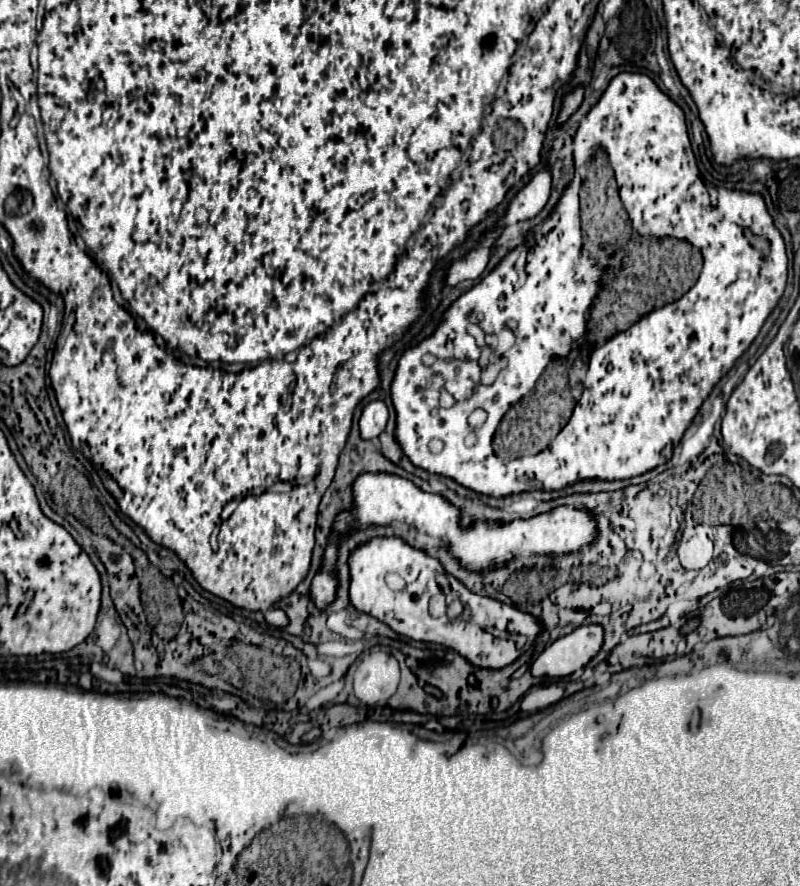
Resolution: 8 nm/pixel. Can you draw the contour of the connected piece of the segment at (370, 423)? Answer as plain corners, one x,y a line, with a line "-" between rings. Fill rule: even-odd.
371,401
369,405
365,405
361,411
361,417
359,417
361,439
377,437
385,429
387,419
389,419
389,413
387,413
387,407
383,401

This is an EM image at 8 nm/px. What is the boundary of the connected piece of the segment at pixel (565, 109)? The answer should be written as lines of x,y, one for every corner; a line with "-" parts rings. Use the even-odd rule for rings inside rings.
577,85
573,91
563,95
559,117
557,117
557,127
561,127
563,123
567,123
571,119
571,115
581,107
583,99
585,99
585,87
583,85

